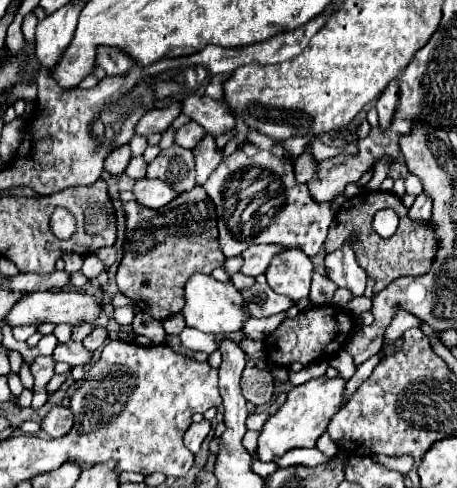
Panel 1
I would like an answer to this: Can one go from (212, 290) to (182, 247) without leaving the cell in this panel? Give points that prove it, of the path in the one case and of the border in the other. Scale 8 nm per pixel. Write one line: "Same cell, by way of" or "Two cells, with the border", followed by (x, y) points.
Two cells, with the border (179, 313), (182, 310), (182, 307), (185, 303), (185, 286), (188, 282), (188, 279), (193, 274), (198, 273), (203, 273), (204, 275), (211, 275)

